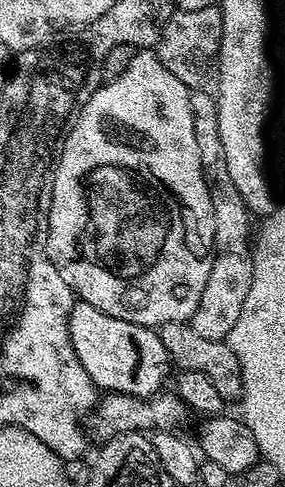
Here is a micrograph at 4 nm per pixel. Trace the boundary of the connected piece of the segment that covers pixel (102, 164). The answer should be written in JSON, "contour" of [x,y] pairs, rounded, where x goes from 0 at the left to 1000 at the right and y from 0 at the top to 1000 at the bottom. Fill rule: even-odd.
{"contour":[[[477,105],[453,138],[439,138],[439,146],[425,146],[425,154],[351,172],[330,195],[305,205],[298,220],[277,230],[277,242],[228,285],[228,302],[214,310],[204,331],[193,333],[193,366],[186,368],[165,470],[186,470],[186,478],[200,478],[200,458],[221,462],[221,429],[277,429],[277,421],[284,421],[291,433],[270,433],[270,437],[291,437],[291,446],[277,446],[270,454],[291,454],[291,462],[256,466],[256,470],[284,474],[263,491],[263,524],[270,524],[263,536],[305,540],[312,556],[347,561],[361,552],[368,556],[368,585],[326,585],[354,573],[354,565],[333,565],[326,573],[319,573],[319,565],[312,569],[291,565],[291,573],[284,573],[284,565],[256,565],[263,556],[242,540],[235,540],[235,548],[221,548],[207,563],[214,573],[228,573],[228,581],[277,618],[340,630],[340,639],[368,639],[368,647],[396,647],[396,655],[439,655],[453,663],[519,671],[554,671],[611,659],[656,663],[667,661],[674,647],[705,622],[705,598],[719,598],[719,581],[733,573],[733,556],[740,554],[754,485],[747,483],[747,409],[733,409],[733,384],[705,343],[705,316],[691,310],[691,275],[677,269],[670,193],[674,185],[663,177],[635,170],[635,162],[621,162],[621,154],[607,154],[607,146],[593,146],[593,138],[579,138],[579,129],[565,129],[554,107]],[[446,569],[453,569],[453,577],[467,577],[467,585],[439,585]]]}

